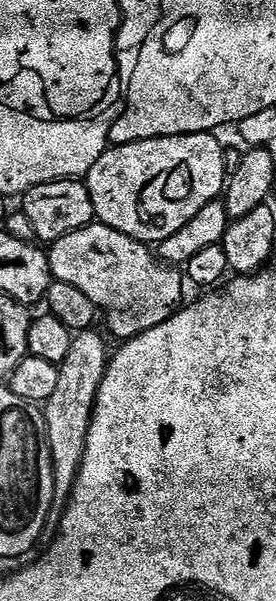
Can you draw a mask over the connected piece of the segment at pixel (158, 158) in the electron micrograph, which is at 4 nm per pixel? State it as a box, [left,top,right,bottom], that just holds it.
[86,132,226,244]

